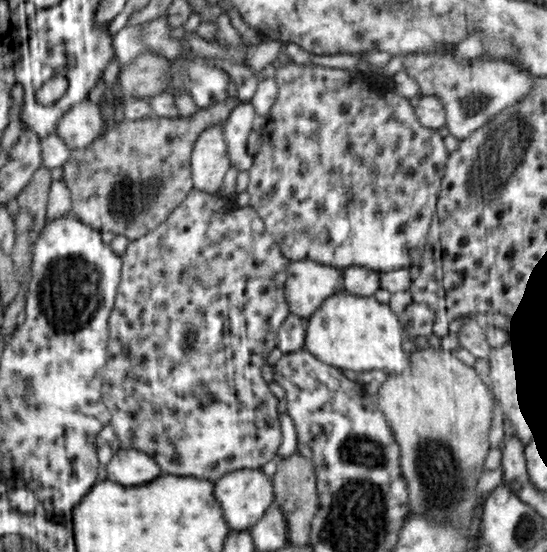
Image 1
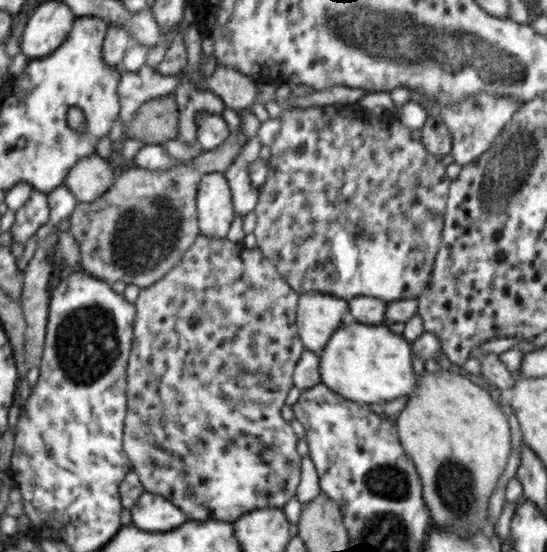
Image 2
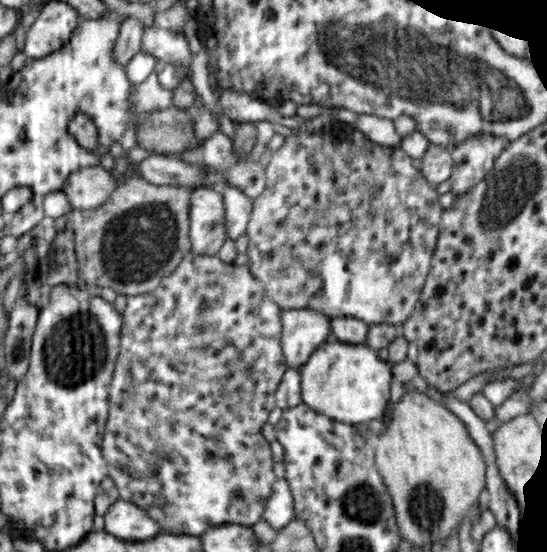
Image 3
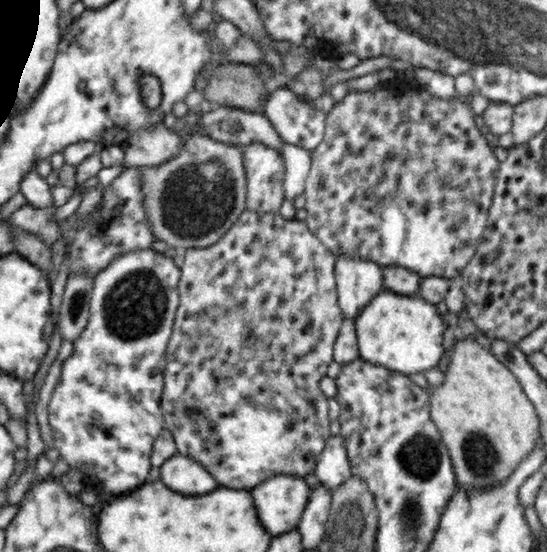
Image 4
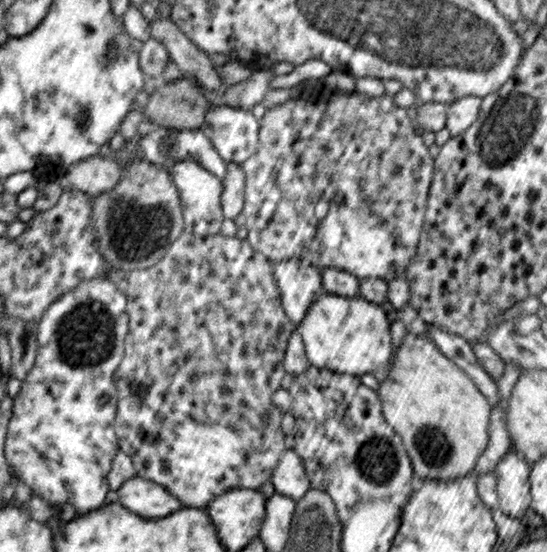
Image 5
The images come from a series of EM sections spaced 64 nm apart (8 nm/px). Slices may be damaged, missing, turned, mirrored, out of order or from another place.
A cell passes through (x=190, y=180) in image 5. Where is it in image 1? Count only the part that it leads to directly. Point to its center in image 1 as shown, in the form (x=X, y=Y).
(x=212, y=163)

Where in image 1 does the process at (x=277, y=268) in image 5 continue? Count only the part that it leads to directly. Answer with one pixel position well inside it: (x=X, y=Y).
(x=310, y=284)

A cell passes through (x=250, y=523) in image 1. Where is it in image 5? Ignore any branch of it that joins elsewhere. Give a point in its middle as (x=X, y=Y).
(x=240, y=514)

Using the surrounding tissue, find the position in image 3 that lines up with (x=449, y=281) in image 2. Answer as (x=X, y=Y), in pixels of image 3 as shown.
(x=437, y=310)

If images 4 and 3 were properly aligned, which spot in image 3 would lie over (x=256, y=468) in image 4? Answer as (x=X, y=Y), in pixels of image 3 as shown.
(x=198, y=515)

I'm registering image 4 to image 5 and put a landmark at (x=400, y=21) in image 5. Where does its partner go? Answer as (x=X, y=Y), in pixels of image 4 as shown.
(x=476, y=20)

